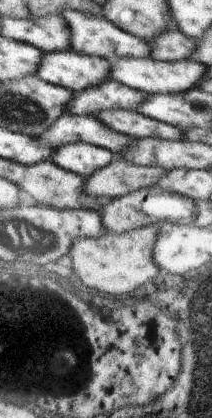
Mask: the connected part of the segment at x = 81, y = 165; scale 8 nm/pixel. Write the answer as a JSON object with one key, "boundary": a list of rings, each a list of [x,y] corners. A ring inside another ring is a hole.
{"boundary":[[[71,143],[71,145],[58,147],[51,159],[59,167],[72,171],[83,178],[88,178],[95,171],[107,167],[114,157],[115,155],[111,151],[96,145]]]}

